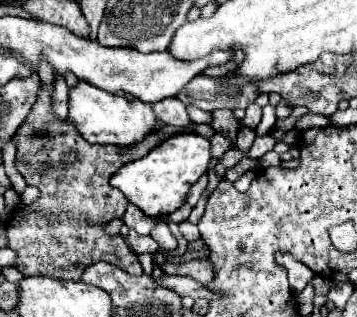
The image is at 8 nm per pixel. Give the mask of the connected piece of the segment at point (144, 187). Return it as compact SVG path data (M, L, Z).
M181 132L157 144L147 156L119 168L119 172L111 176L111 186L121 190L123 196L139 210L147 212L147 216L167 216L181 208L189 188L207 172L209 160L209 140L197 134Z

